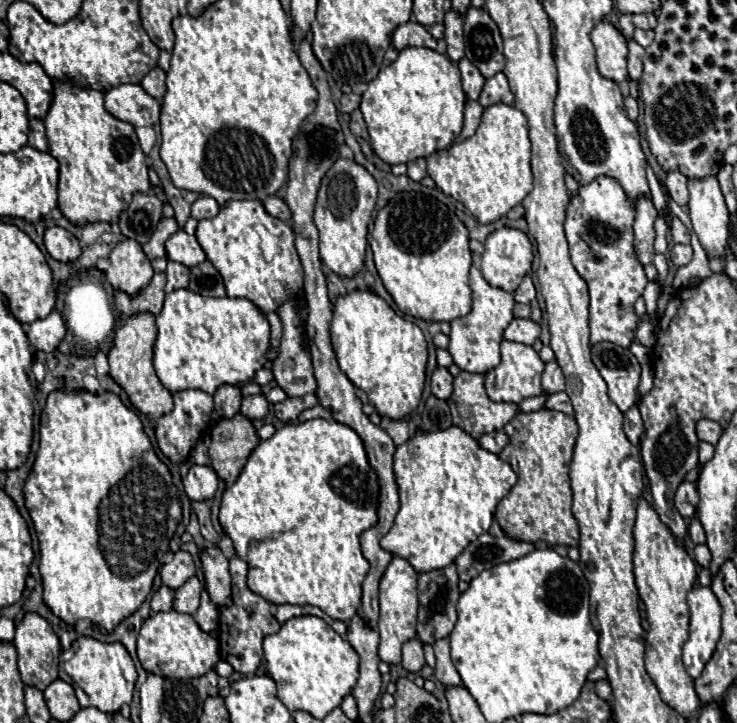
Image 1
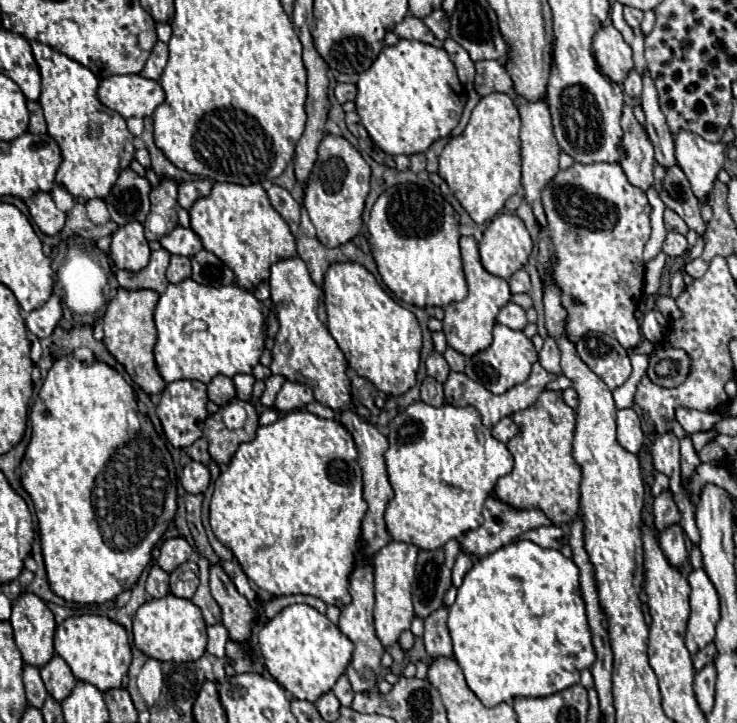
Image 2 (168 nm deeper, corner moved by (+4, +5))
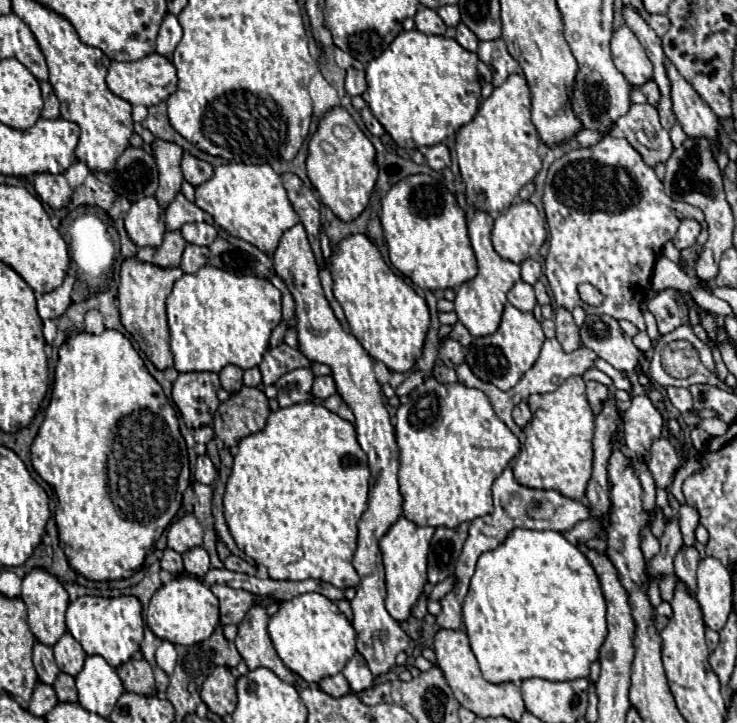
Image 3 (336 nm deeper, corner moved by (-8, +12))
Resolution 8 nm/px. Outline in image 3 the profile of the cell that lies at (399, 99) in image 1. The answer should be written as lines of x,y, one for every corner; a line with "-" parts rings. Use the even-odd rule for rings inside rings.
420,30
400,32
394,42
366,68
368,90
362,94
372,114
386,128
392,140
402,148
434,146
452,136
458,128
468,124
480,104
480,78
476,70
478,56
464,50
456,40
446,36
426,36

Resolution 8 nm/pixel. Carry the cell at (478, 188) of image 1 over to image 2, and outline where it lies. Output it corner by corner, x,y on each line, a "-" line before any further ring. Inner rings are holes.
490,93
474,107
462,135
452,137
440,153
438,175
448,183
460,205
480,225
490,221
514,193
522,193
520,183
520,115
506,93

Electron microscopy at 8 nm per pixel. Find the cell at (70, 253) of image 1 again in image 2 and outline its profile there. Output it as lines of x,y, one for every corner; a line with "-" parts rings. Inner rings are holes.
38,191
32,195
30,201
26,201
28,211
32,215
32,219
36,221
36,225
46,233
46,235
56,235
66,221
66,213
60,211
52,199
50,193
46,191

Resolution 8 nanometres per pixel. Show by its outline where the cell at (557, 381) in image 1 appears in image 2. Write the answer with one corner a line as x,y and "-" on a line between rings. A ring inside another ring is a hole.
546,337
544,339
544,347
538,353
538,361
546,371
552,373
560,373
560,349
558,349
558,341
554,337

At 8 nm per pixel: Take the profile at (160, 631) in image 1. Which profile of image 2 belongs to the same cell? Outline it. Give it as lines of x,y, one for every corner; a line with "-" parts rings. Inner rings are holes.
172,593
140,605
132,631
136,647
144,655
160,661
192,661
200,659
200,655
206,651
206,623
202,619
202,611
190,599
180,599

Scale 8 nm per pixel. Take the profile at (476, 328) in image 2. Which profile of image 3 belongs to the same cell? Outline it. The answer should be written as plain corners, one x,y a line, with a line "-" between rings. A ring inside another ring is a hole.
476,212
472,222
468,224
468,236
470,236
476,260
478,260
478,274
470,282
464,282
460,288
456,288
456,300
454,300
458,320
468,328
468,332
474,338
496,332
496,328
500,326
500,320
502,320
506,294
520,280
520,266
510,260
500,258
494,250
494,246
490,242
492,224
494,224
494,220
486,212

